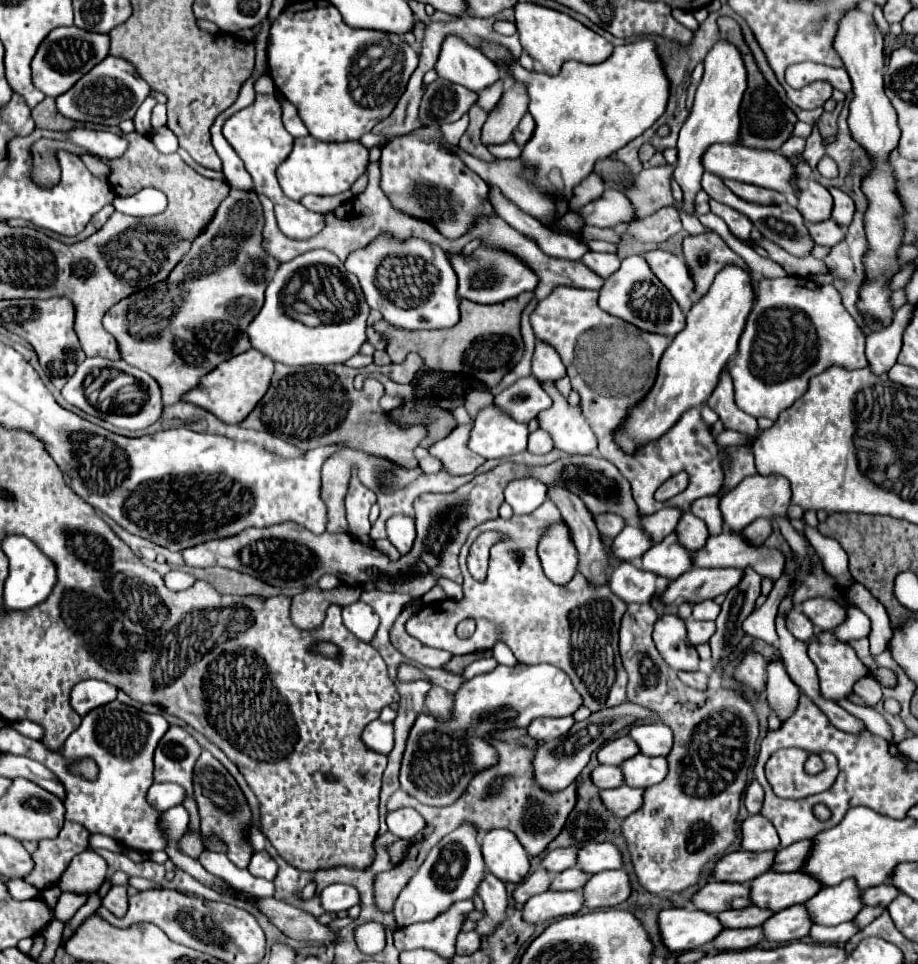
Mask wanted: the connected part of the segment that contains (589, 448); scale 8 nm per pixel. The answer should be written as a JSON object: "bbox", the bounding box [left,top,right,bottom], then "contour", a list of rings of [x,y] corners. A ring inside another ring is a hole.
{"bbox":[539,382,597,454],"contour":[[[545,382],[543,388],[553,398],[553,406],[539,414],[539,424],[551,434],[555,448],[569,454],[593,454],[597,450],[597,438],[581,414],[579,406],[569,406],[555,384]]]}

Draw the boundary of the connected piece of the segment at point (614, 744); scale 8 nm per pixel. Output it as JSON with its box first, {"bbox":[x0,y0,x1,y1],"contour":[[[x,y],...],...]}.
{"bbox":[599,736,639,766],"contour":[[[619,736],[611,742],[607,742],[599,750],[599,762],[611,764],[611,766],[621,766],[627,758],[633,758],[637,752],[639,752],[639,746],[635,746],[635,740],[631,736]]]}

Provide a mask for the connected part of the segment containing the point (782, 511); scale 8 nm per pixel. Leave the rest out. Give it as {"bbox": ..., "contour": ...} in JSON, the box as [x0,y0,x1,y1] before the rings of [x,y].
{"bbox":[721,474,804,534],"contour":[[[753,474],[751,478],[745,478],[743,482],[739,482],[739,486],[731,492],[727,492],[721,498],[721,512],[725,518],[725,526],[729,530],[743,530],[745,526],[749,526],[753,520],[757,518],[775,518],[781,516],[790,521],[791,525],[801,534],[804,532],[804,523],[802,519],[789,519],[787,516],[787,506],[791,502],[791,488],[787,478],[781,478],[777,474],[773,476],[761,476],[761,474]]]}

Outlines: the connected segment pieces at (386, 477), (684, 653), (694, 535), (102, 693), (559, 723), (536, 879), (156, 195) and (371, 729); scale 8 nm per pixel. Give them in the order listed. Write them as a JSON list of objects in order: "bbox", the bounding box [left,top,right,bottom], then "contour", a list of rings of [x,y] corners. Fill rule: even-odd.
[{"bbox":[321,448,423,532],"contour":[[[345,448],[345,450],[339,450],[335,452],[325,464],[323,464],[323,486],[321,486],[321,498],[325,500],[329,512],[327,512],[327,532],[343,532],[348,531],[348,523],[345,520],[345,494],[347,494],[347,488],[349,488],[349,480],[351,480],[351,474],[357,472],[359,480],[375,492],[375,486],[377,486],[377,492],[383,492],[383,494],[391,494],[395,490],[401,490],[403,486],[411,484],[415,478],[419,478],[423,474],[423,470],[419,470],[419,466],[415,468],[403,468],[403,466],[395,466],[395,462],[387,462],[387,458],[379,458],[379,456],[373,456],[373,454],[367,454],[367,452],[361,452],[361,450],[351,450],[351,448]]]},{"bbox":[653,614,699,672],"contour":[[[667,614],[655,622],[653,642],[661,652],[663,660],[673,670],[693,672],[699,668],[699,654],[687,638],[685,620],[681,620],[677,614]]]},{"bbox":[677,512,709,552],"contour":[[[691,512],[683,514],[683,518],[677,524],[677,534],[679,534],[679,542],[691,550],[697,552],[705,546],[707,538],[709,538],[709,530],[707,524],[701,518],[695,518]]]},{"bbox":[71,680,117,716],"contour":[[[83,680],[71,690],[71,708],[79,714],[85,716],[97,706],[109,704],[115,700],[117,688],[103,682],[103,680]]]},{"bbox":[527,716,575,740],"contour":[[[573,716],[567,718],[535,718],[531,726],[527,726],[527,732],[535,740],[547,740],[547,738],[557,738],[567,734],[571,726],[575,724]]]},{"bbox":[513,868,553,904],"contour":[[[539,868],[539,870],[533,872],[531,876],[527,876],[521,884],[517,884],[517,888],[515,888],[515,892],[513,892],[515,902],[525,904],[531,896],[541,894],[541,892],[547,892],[549,886],[551,886],[551,878],[553,878],[553,876],[551,876],[549,870]]]},{"bbox":[113,188,167,218],"contour":[[[143,188],[139,190],[137,194],[133,196],[117,196],[113,200],[113,206],[115,210],[123,212],[123,214],[129,214],[129,216],[137,216],[137,218],[143,218],[143,216],[155,216],[155,214],[161,214],[167,206],[167,198],[163,192],[159,190],[153,190],[153,188]]]},{"bbox":[363,720,393,754],"contour":[[[373,720],[365,730],[363,730],[363,742],[381,754],[389,754],[393,748],[393,722],[381,722]]]}]

